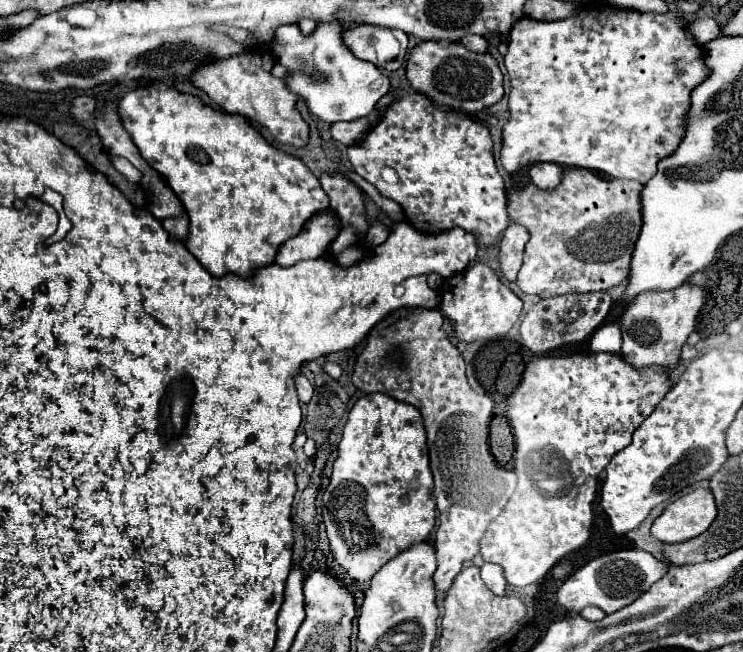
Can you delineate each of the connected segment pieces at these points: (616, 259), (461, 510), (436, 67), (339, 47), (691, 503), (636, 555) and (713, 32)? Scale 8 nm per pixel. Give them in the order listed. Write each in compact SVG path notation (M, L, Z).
M567 167L563 171L561 183L553 191L541 191L533 183L523 189L511 189L509 193L509 219L527 227L531 239L525 245L523 267L517 277L517 285L523 293L539 297L555 297L565 293L589 293L607 291L623 283L629 275L629 261L633 245L641 229L641 209L639 209L641 183L629 179L601 179L593 171L581 167Z
M403 307L387 315L381 323L377 323L367 337L365 351L357 357L353 369L353 383L365 393L381 391L395 397L397 401L411 403L421 411L425 419L431 471L435 477L433 497L437 499L437 509L441 513L439 527L435 533L435 551L439 567L433 575L433 581L435 587L447 591L457 573L461 571L463 563L479 555L481 535L485 535L489 523L501 513L501 507L505 507L517 487L515 471L499 467L489 449L489 423L495 403L491 397L481 397L469 387L465 375L465 361L443 331L443 315L437 309Z
M421 41L415 45L409 51L405 75L411 87L429 97L435 105L467 115L475 115L503 97L503 75L497 61L489 53L479 55L451 41Z
M335 19L329 23L317 23L313 33L303 35L295 23L289 23L277 27L271 41L275 61L287 69L287 89L305 101L311 115L329 125L369 115L377 101L391 89L389 79L379 71L379 67L373 67L373 63L365 63L351 51L345 51L345 45L341 43L343 29L345 25Z
M709 489L691 491L673 501L651 525L651 537L661 543L681 543L701 535L715 519L717 507Z
M623 549L601 555L581 569L577 569L557 591L557 601L571 613L579 613L585 607L599 607L605 613L615 613L625 605L631 605L639 595L643 595L661 575L665 575L667 565L657 561L651 553L641 549Z
M697 19L697 21L691 21L687 25L687 29L689 29L689 33L693 35L693 39L699 45L705 45L711 39L717 39L719 37L719 25L713 19Z

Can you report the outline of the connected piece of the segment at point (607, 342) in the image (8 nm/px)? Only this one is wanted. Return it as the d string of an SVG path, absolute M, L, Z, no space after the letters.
M619 321L601 325L591 341L589 341L589 351L591 353L615 353L621 355L621 325Z

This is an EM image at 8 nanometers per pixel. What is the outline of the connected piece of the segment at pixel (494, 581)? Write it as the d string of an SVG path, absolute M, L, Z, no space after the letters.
M485 563L481 567L481 579L485 581L485 585L495 593L495 595L505 595L505 575L501 571L501 567L497 567L495 563Z

